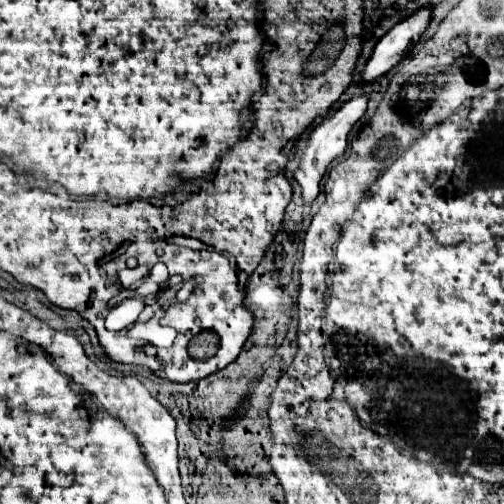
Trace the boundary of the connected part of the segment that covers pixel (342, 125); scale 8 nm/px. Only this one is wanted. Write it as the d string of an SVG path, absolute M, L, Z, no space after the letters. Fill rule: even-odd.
M357 95L357 97L349 99L349 101L343 103L331 117L323 119L323 123L319 123L319 125L313 129L311 139L309 139L309 143L307 143L307 149L305 149L305 153L303 153L301 165L299 165L299 169L295 171L295 179L297 179L297 183L299 183L301 189L303 189L303 201L305 201L305 205L311 205L311 203L315 201L315 197L319 195L319 183L321 183L321 179L323 179L329 163L331 163L333 159L337 159L337 157L343 155L343 151L345 151L345 147L347 147L347 135L349 135L351 127L365 115L365 111L367 111L367 101L369 101L367 95Z

